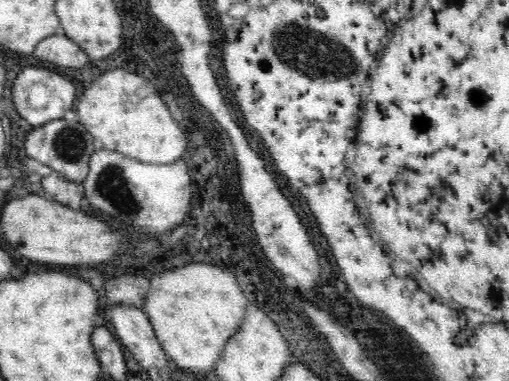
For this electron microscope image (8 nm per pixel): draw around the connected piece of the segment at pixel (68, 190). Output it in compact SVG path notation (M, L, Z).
M55 170L42 179L42 185L46 191L45 198L54 200L69 207L80 209L82 201L86 199L85 183L82 181L73 181L62 176Z

